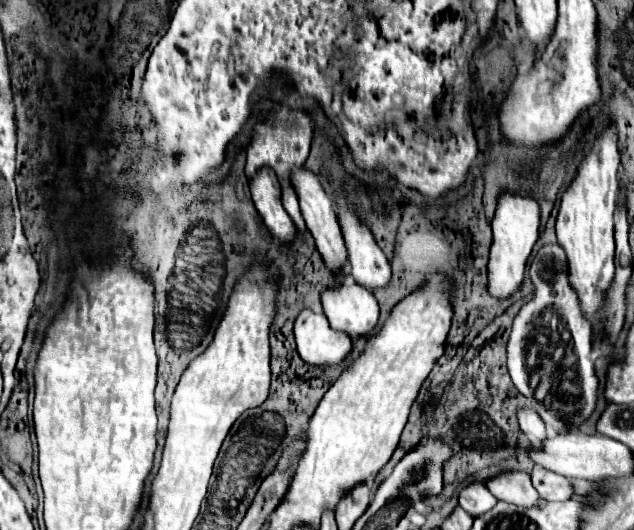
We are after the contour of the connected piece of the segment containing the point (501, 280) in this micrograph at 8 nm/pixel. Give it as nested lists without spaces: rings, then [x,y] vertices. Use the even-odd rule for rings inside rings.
[[[512,194],[500,196],[498,210],[492,220],[494,242],[492,242],[490,260],[488,260],[488,294],[490,296],[498,300],[506,300],[522,288],[526,264],[538,240],[538,224],[540,224],[540,210],[536,200],[512,196]]]

